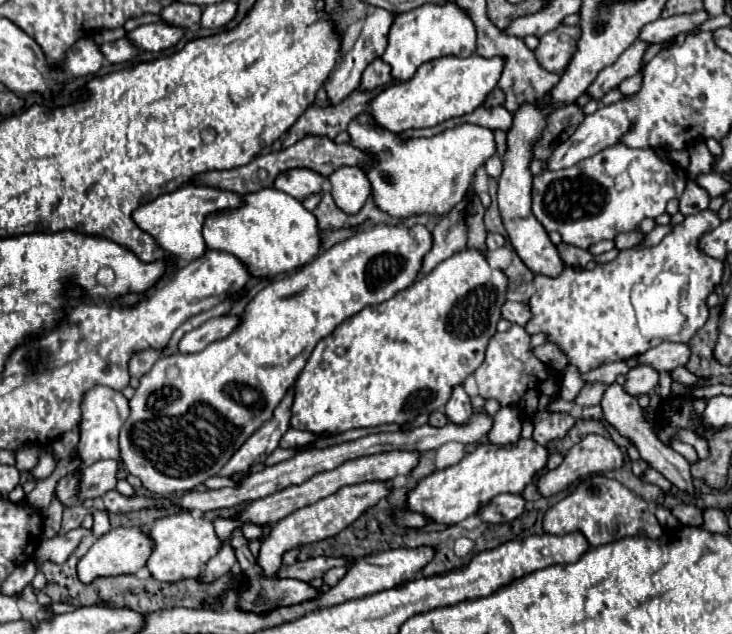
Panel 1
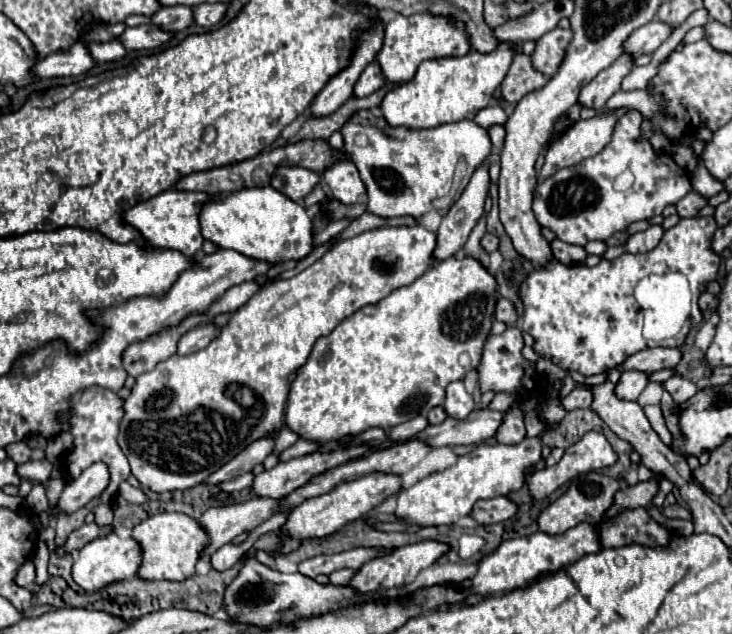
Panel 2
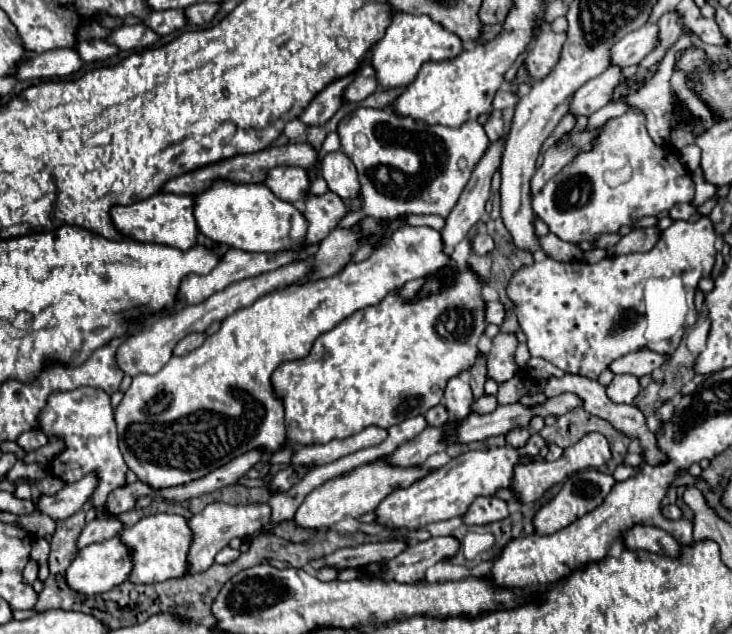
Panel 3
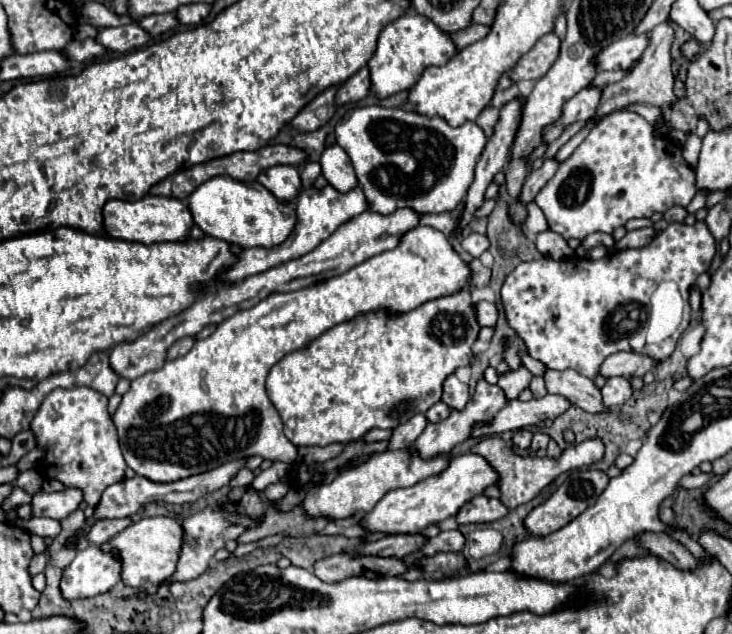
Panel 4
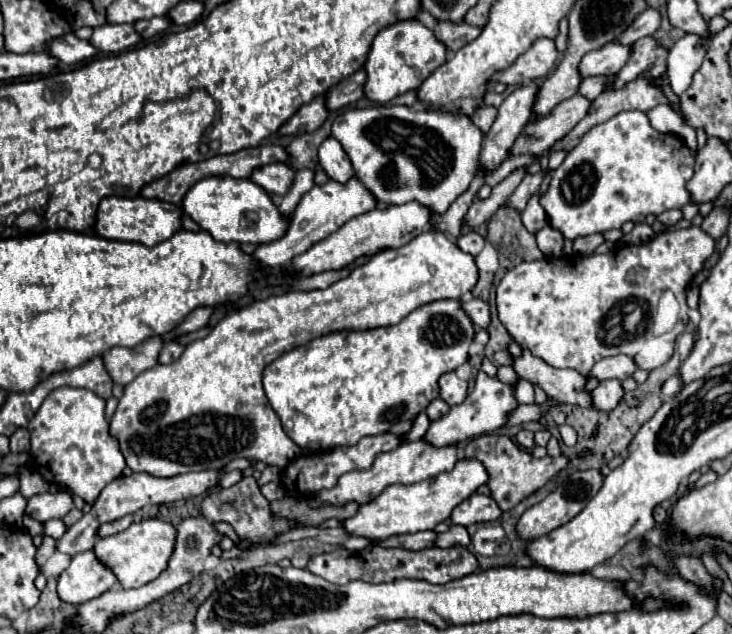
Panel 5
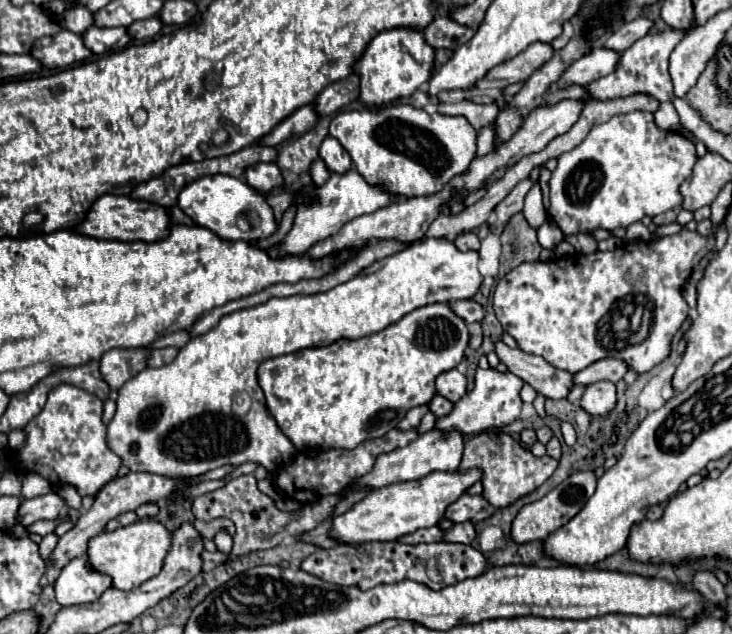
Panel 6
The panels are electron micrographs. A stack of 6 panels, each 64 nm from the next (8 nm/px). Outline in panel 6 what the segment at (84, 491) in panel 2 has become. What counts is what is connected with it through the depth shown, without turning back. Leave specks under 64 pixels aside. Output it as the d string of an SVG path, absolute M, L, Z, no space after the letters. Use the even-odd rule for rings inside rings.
M50 492L44 496L24 500L18 510L18 520L22 526L28 526L36 520L56 520L60 512L64 512L64 508L66 508L66 500L60 498L60 494Z

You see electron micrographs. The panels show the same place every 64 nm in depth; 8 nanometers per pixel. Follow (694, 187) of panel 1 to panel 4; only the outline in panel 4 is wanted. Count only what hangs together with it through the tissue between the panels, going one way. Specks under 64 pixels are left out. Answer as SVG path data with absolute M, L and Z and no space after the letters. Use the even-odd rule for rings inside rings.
M672 206L670 210L664 212L664 218L668 222L684 222L686 216L688 216L688 210L684 206Z

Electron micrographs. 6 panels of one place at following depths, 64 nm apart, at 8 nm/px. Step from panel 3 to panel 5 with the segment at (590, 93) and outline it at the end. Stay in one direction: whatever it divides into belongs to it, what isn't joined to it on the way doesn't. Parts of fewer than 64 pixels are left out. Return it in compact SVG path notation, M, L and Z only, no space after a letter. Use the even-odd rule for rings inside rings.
M576 94L564 102L560 102L560 106L556 106L556 114L552 114L552 118L542 118L540 122L532 122L532 118L528 120L524 132L520 134L520 138L516 140L516 146L512 148L514 154L542 154L546 148L554 146L560 138L564 138L590 110L592 102L582 96ZM524 134L532 134L532 142L524 142Z

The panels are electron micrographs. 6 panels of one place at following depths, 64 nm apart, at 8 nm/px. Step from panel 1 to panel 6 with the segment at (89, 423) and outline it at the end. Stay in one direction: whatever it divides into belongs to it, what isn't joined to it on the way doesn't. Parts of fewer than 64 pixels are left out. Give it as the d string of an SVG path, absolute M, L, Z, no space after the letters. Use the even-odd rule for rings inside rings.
M72 384L50 390L42 412L24 428L28 434L24 450L14 454L24 472L44 476L50 484L70 484L80 496L96 496L102 486L118 476L122 458L106 444L106 424L102 422L102 400Z

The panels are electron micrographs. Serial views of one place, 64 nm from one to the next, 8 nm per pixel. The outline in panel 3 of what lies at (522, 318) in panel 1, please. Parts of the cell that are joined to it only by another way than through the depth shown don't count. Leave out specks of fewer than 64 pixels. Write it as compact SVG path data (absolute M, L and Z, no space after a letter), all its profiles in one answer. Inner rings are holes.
M500 300L488 302L488 314L486 314L486 318L488 318L488 322L492 322L492 324L502 324L502 322L504 322L506 312L504 312L504 306L502 306Z

